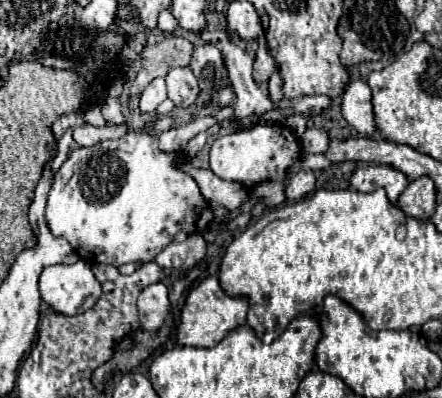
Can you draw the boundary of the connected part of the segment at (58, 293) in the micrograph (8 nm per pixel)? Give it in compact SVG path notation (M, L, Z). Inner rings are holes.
M84 261L74 265L52 265L40 275L42 301L62 315L84 313L96 303L100 293L100 283Z

